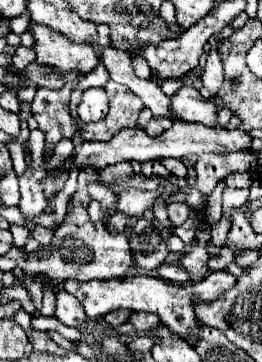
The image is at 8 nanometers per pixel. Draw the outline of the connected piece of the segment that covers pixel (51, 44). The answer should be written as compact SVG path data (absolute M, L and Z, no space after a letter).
M30 21L30 33L36 41L36 61L42 65L54 65L58 71L78 69L82 73L88 73L98 63L96 47L92 41L74 43L64 33L36 21Z

